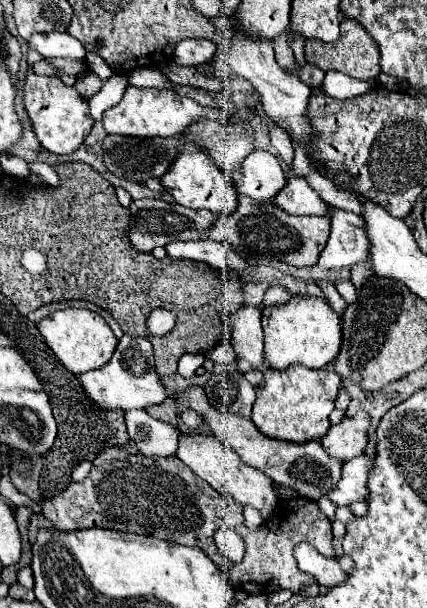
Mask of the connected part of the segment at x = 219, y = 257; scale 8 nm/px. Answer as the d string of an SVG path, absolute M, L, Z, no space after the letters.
M173 241L165 247L169 257L177 259L193 259L203 261L207 265L215 265L223 271L245 271L247 261L239 257L229 245L215 241Z

